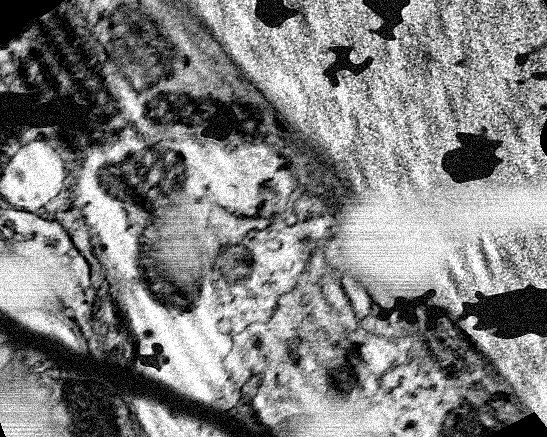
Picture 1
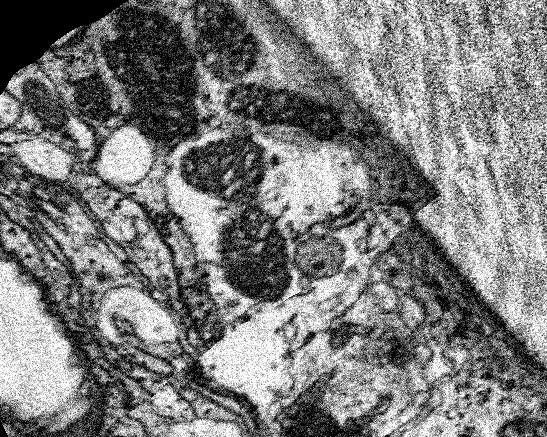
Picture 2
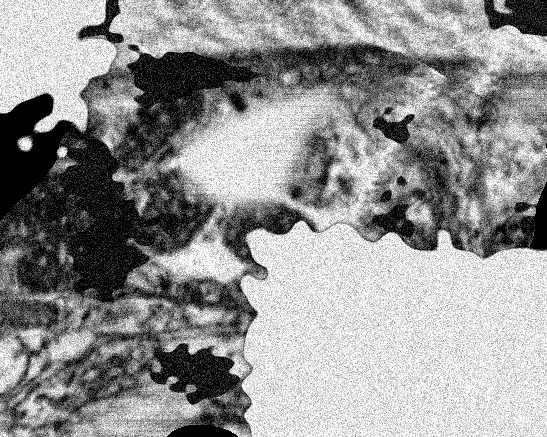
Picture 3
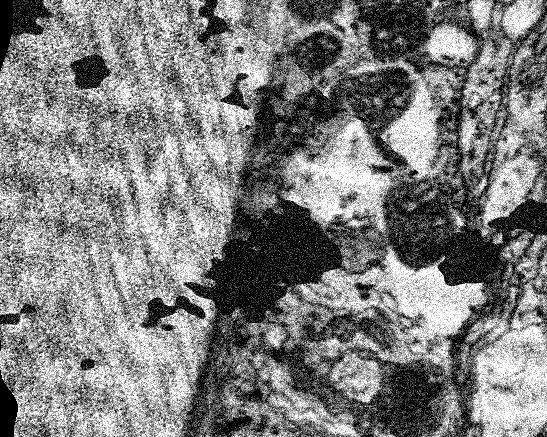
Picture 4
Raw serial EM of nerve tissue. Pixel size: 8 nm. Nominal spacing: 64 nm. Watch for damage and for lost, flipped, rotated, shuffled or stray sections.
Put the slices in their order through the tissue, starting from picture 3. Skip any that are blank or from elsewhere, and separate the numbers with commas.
3, 4, 2, 1

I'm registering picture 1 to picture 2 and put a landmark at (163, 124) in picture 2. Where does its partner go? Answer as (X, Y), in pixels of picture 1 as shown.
(72, 139)

